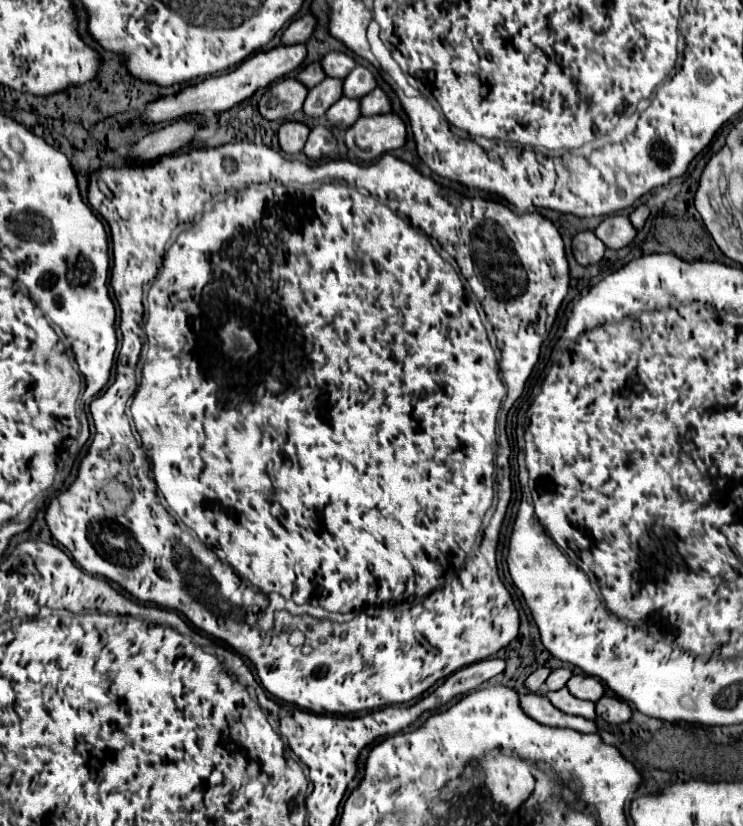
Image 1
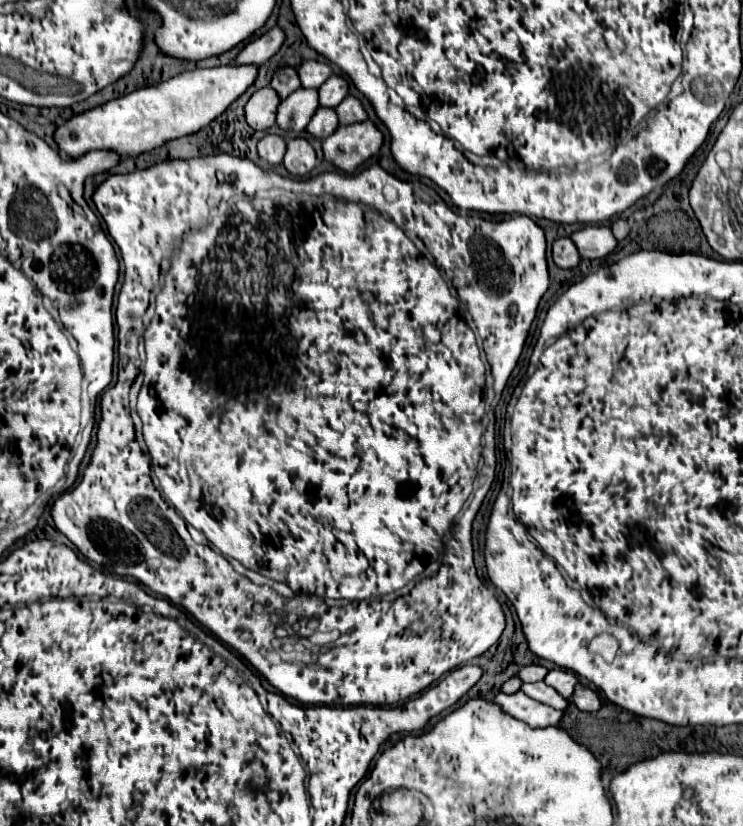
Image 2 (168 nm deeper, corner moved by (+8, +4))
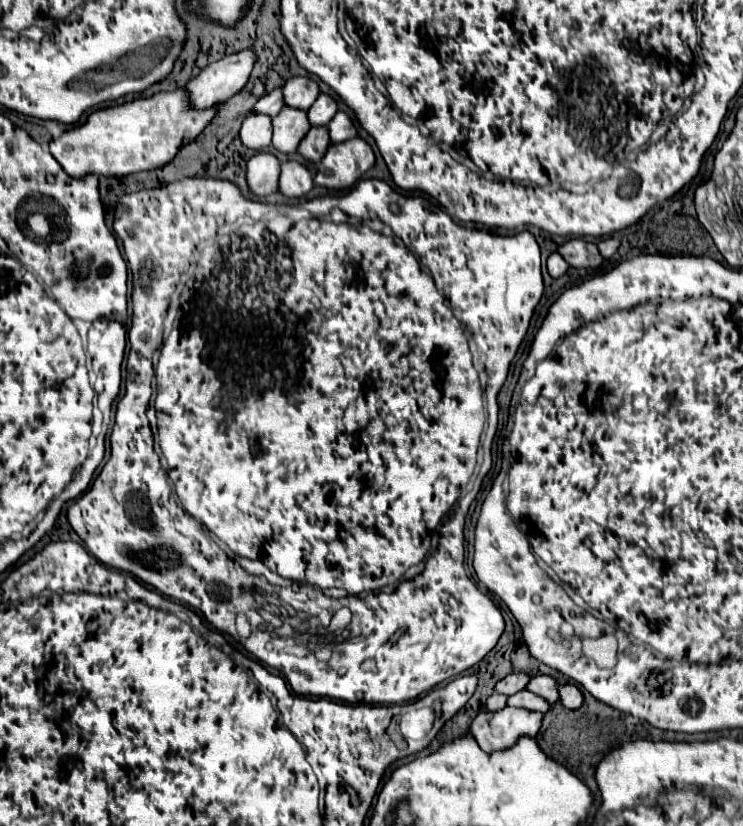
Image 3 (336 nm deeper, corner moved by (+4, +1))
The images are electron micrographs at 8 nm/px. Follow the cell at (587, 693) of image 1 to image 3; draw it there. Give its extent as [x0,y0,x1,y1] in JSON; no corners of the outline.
[526,675,558,705]

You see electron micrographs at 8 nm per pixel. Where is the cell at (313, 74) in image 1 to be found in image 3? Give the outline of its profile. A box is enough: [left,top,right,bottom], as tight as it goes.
[250,89,282,117]

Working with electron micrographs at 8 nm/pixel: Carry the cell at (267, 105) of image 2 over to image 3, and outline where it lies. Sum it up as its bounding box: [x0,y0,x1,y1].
[240,115,272,151]

